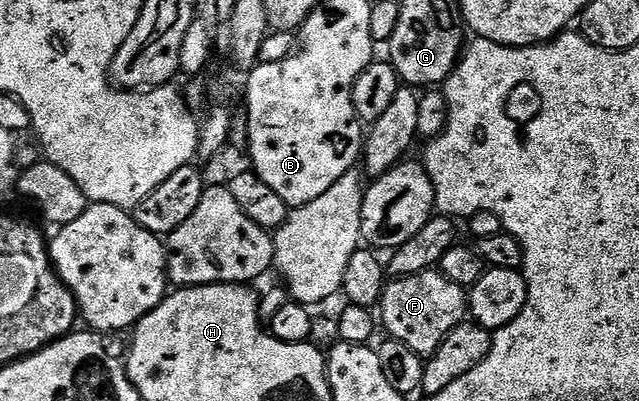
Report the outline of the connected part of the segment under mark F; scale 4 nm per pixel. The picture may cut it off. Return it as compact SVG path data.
M437 268L423 273L393 278L382 291L380 325L395 341L404 343L424 359L435 353L444 339L468 317L468 293L448 279Z

